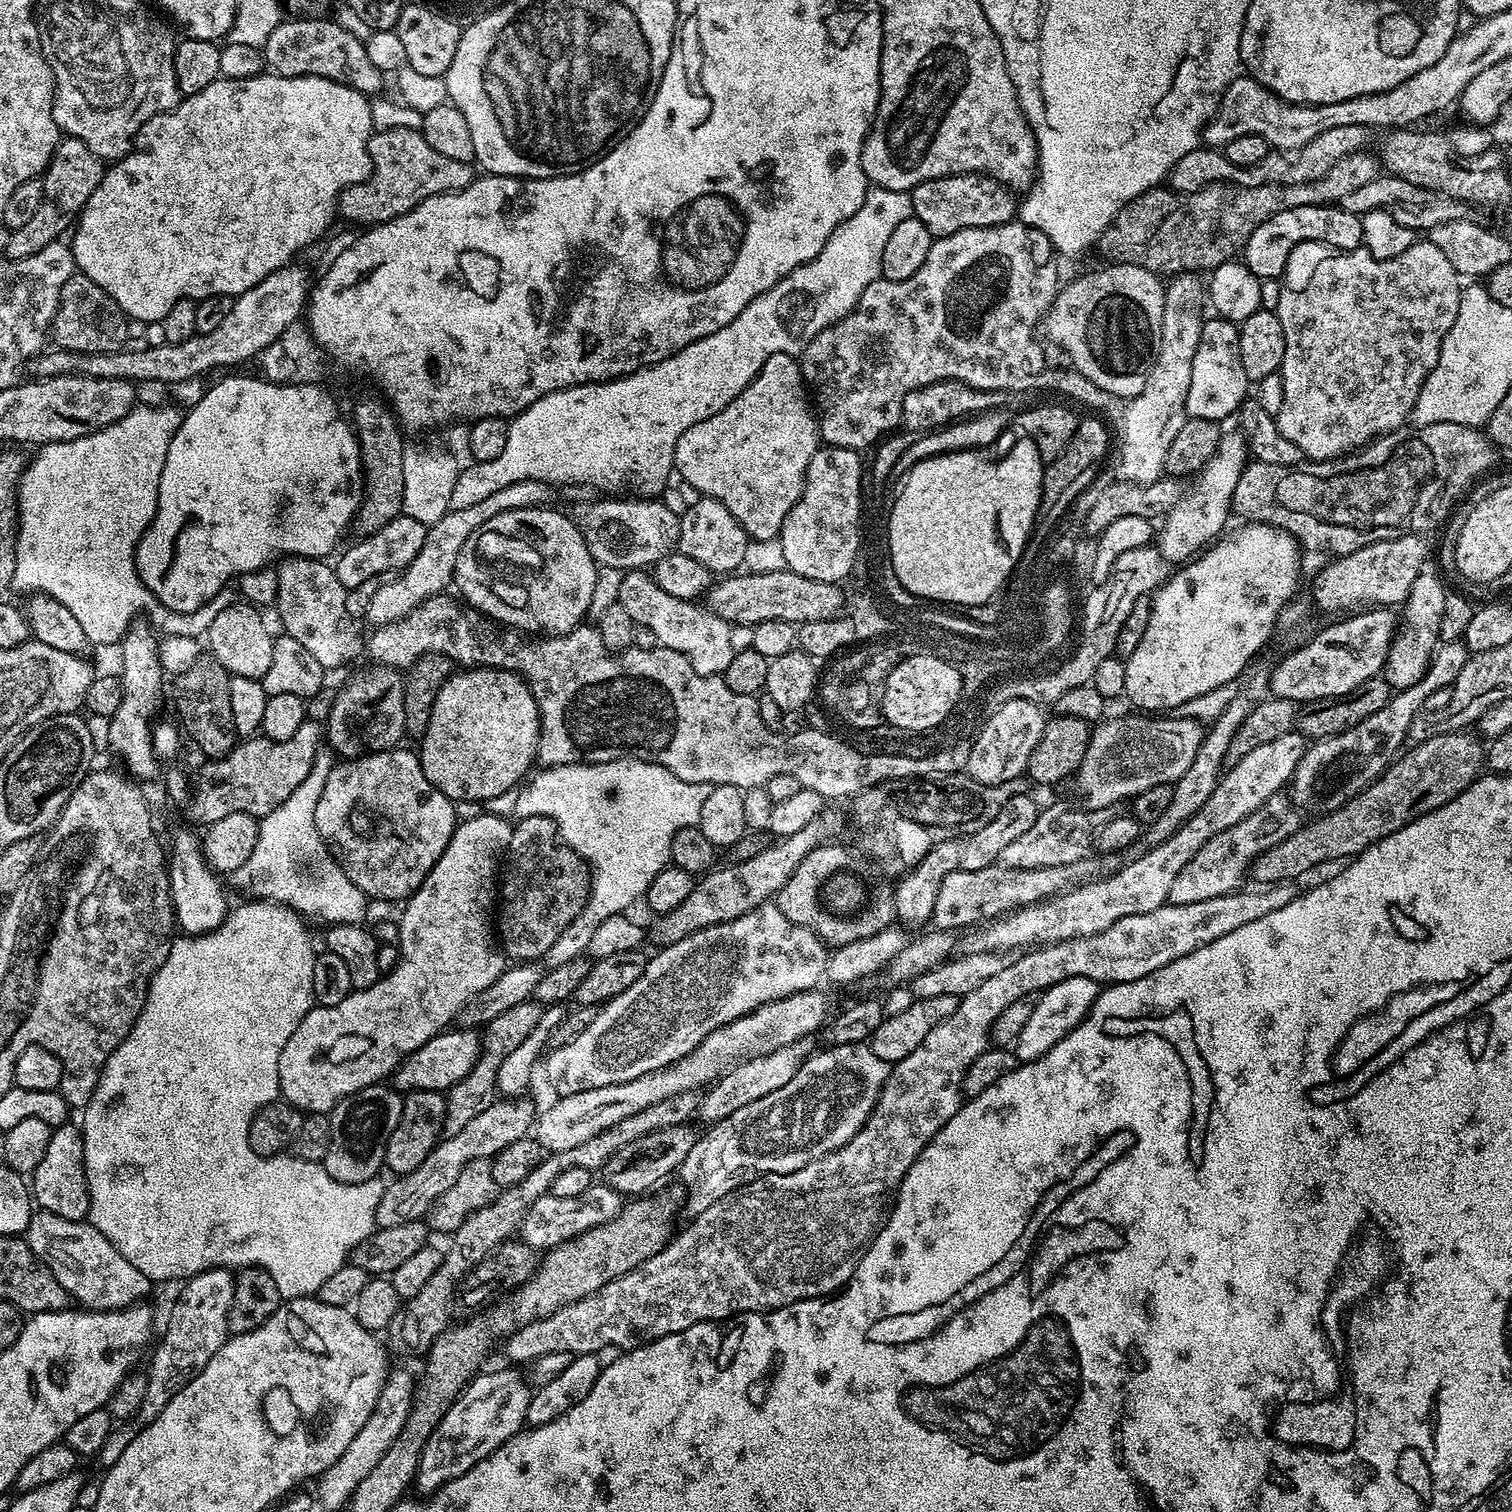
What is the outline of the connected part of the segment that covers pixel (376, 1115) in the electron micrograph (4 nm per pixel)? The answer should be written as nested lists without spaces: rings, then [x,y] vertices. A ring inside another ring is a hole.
[[[384,1082],[371,1084],[340,1101],[334,1116],[330,1150],[322,1161],[332,1180],[340,1184],[361,1184],[381,1175],[386,1146],[394,1126],[398,1126],[402,1118],[404,1105],[404,1096],[395,1087],[386,1085]]]

